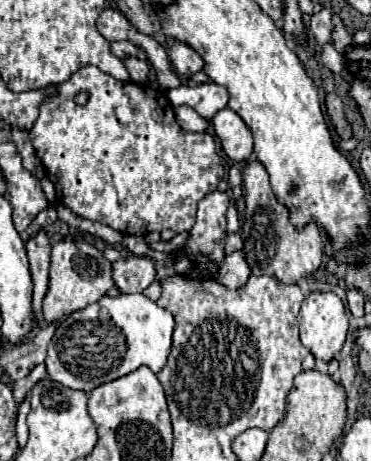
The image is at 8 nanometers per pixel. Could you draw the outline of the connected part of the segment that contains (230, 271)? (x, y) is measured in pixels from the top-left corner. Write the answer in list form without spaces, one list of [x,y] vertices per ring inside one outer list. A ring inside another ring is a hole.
[[[237,251],[237,253],[231,253],[225,257],[221,269],[217,271],[215,281],[227,289],[239,289],[247,283],[249,275],[251,275],[251,271],[245,263],[245,257],[241,255],[241,251]]]

